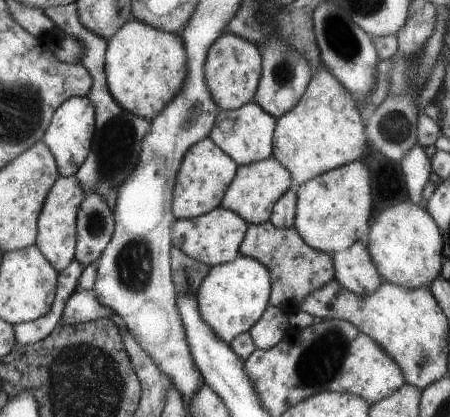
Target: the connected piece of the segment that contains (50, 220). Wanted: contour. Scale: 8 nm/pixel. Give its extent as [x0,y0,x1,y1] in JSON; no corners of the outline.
[36,175,84,272]

